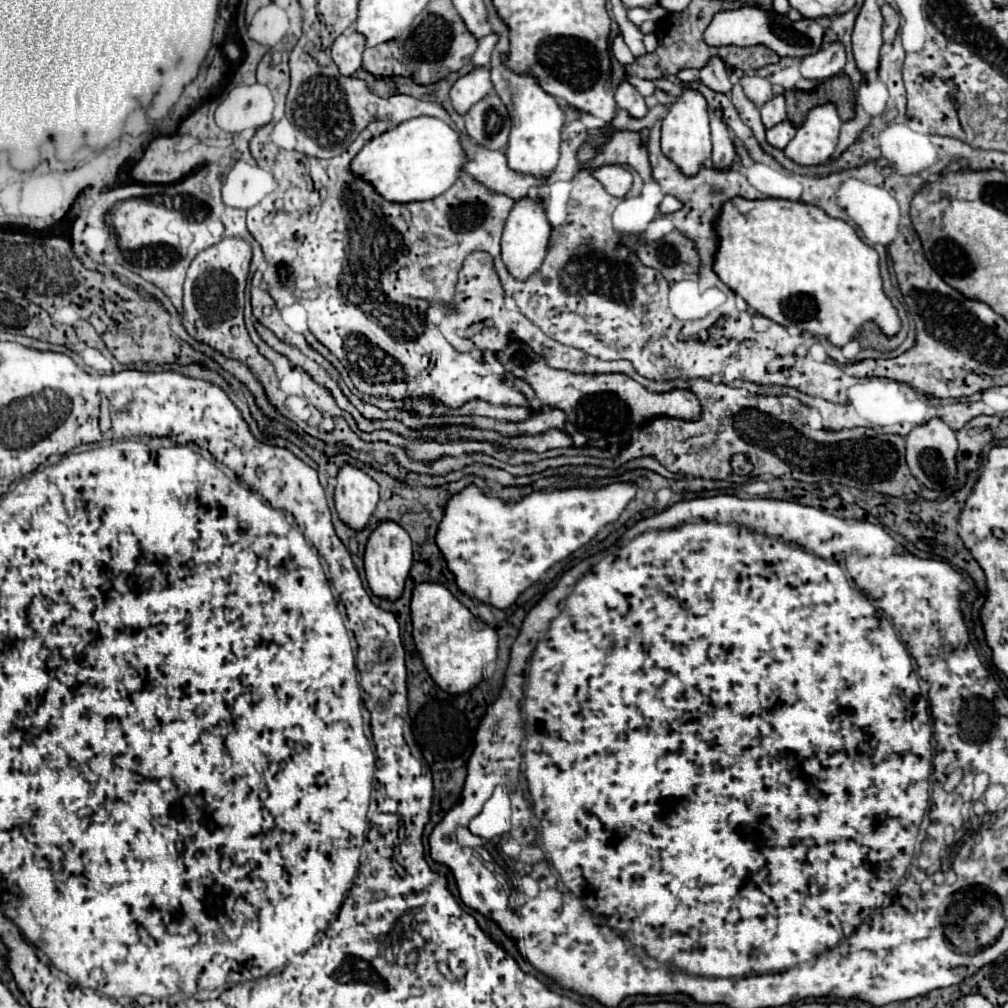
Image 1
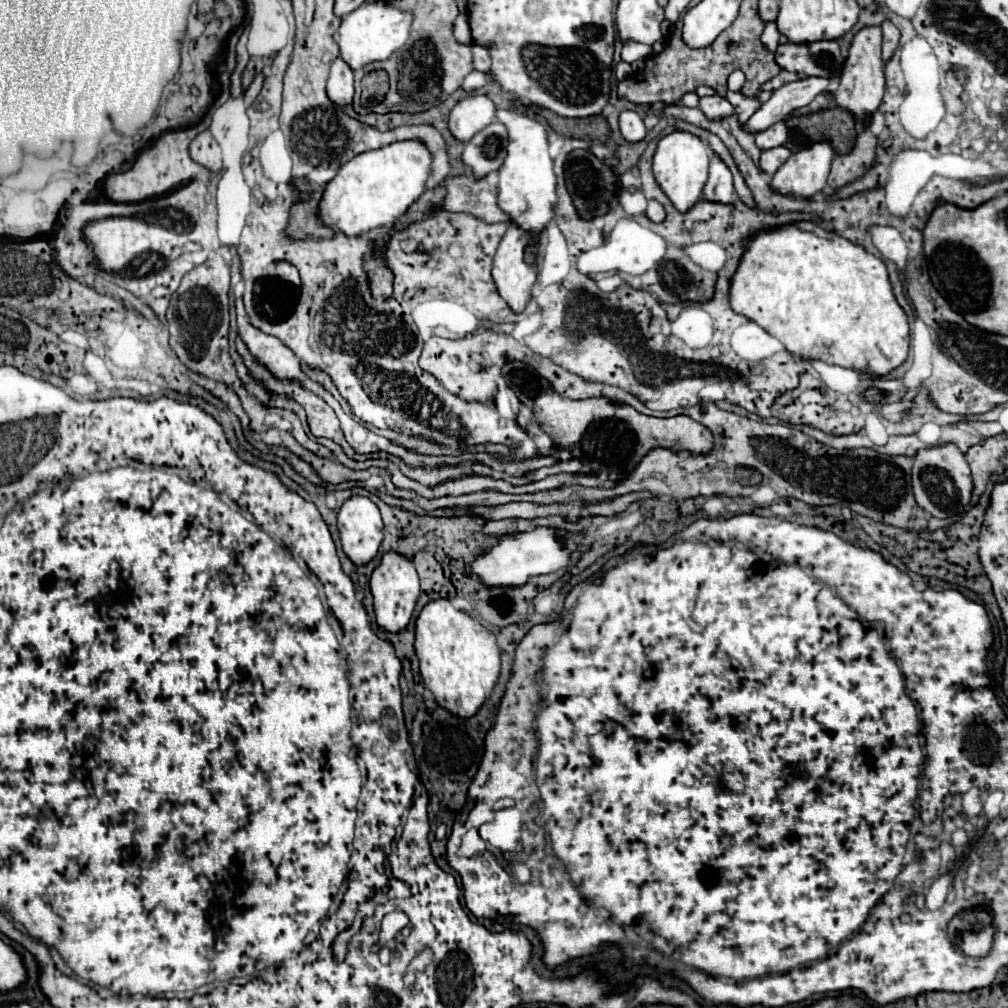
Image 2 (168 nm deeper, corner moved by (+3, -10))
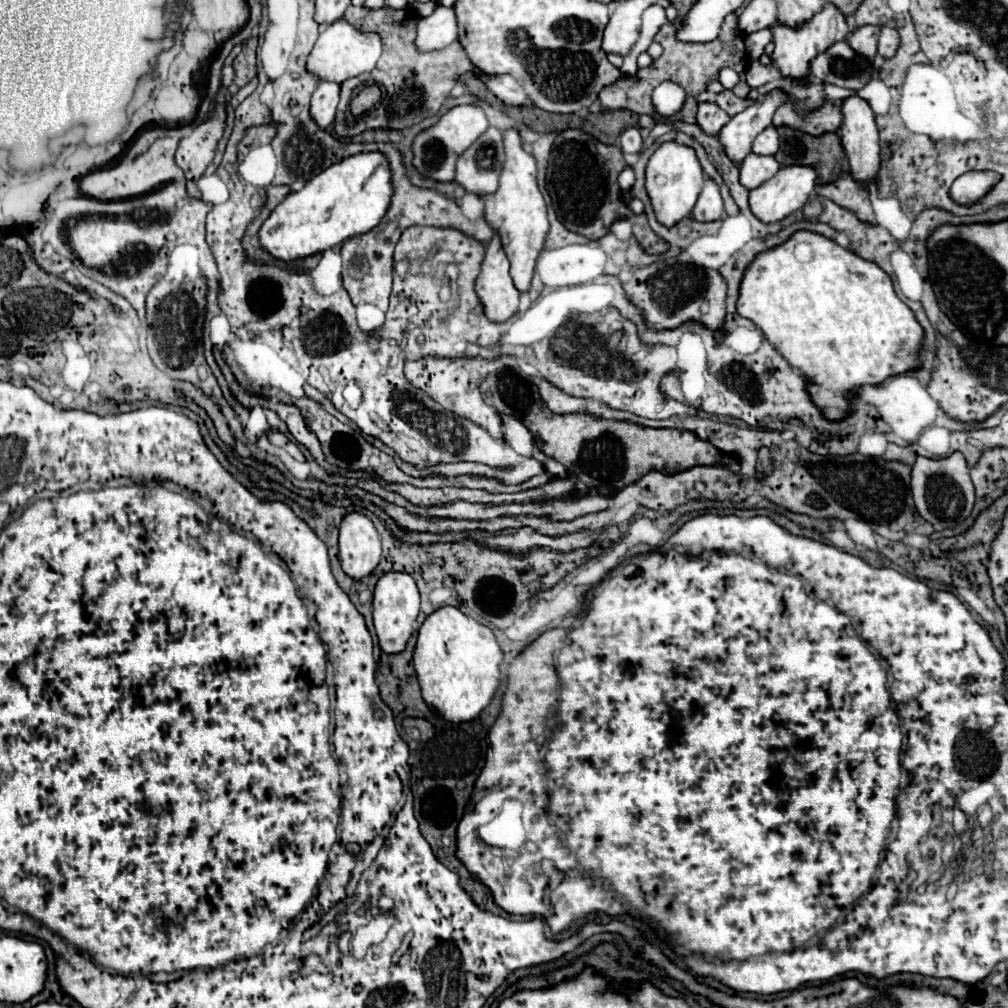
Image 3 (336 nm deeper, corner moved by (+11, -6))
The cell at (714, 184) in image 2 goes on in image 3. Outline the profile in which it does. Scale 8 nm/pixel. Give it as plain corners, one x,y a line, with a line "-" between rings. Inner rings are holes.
706,177
702,193
694,205
692,217
696,221
716,221
724,215
724,203
720,197
720,187
716,185
714,179

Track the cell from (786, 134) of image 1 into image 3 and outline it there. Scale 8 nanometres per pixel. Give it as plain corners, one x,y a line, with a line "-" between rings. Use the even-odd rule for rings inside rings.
746,155
742,167
740,167
740,183
746,189
754,189
760,183
764,183
768,177
776,175
776,169
780,169
774,155

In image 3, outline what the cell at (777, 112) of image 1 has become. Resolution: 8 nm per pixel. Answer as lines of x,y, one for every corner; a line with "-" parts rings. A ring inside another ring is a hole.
774,125
766,127
752,143
752,151
758,155
774,155
778,149
778,131

